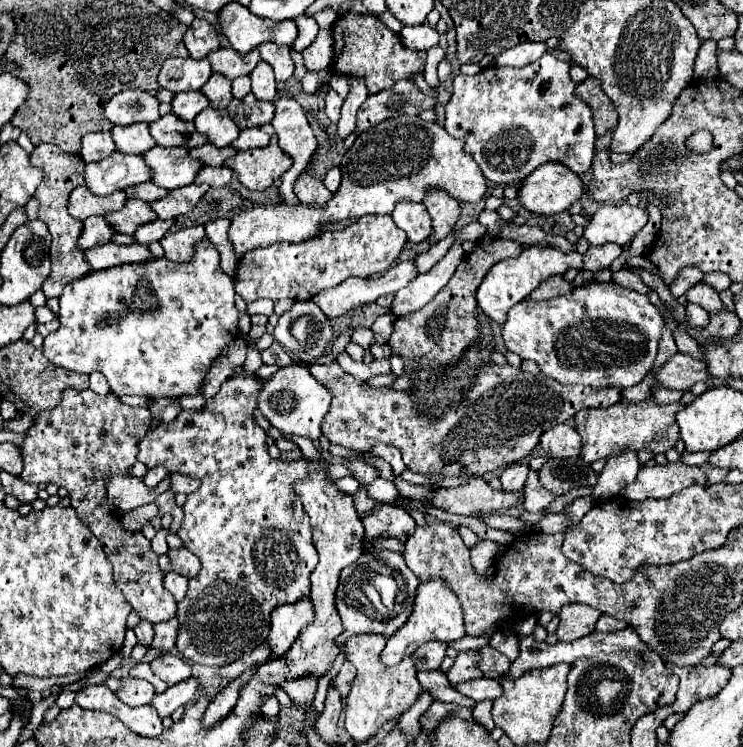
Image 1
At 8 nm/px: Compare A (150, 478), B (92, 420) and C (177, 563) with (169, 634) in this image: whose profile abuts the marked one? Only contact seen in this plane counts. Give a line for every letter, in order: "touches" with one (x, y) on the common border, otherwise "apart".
A: apart
B: touches (164, 621)
C: apart

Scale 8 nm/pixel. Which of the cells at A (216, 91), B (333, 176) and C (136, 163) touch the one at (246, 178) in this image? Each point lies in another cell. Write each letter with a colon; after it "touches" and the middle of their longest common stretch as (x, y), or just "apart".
A: apart
B: apart
C: apart

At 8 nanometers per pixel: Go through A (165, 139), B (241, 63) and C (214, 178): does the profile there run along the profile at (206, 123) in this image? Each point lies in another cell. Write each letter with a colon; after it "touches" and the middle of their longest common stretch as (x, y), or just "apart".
A: touches (199, 132)
B: apart
C: apart

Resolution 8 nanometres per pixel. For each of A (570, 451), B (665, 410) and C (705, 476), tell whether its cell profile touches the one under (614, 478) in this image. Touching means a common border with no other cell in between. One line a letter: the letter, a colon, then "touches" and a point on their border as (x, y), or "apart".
A: apart
B: touches (621, 450)
C: touches (634, 481)

